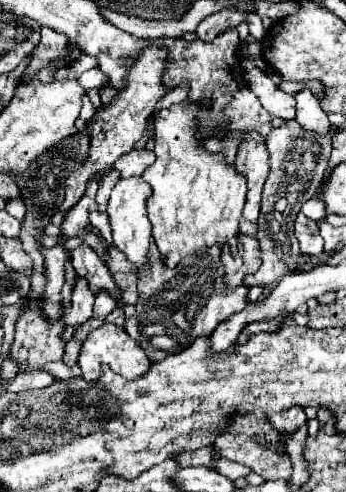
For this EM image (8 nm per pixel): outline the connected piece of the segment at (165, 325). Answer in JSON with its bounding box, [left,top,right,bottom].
[124,244,246,362]

